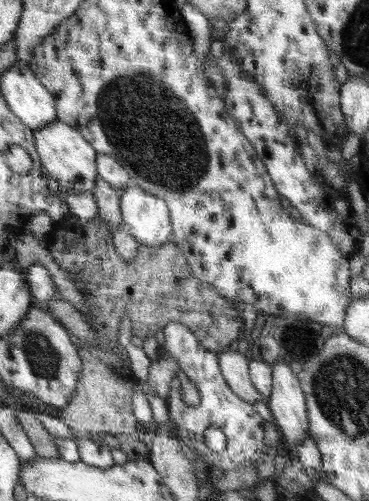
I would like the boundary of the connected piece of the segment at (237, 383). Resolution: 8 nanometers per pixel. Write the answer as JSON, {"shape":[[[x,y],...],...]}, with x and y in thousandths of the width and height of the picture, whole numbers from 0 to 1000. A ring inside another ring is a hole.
{"shape":[[[637,693],[615,695],[596,707],[596,737],[618,768],[661,800],[688,808],[696,800],[721,798],[718,792],[683,768],[675,750],[675,715],[645,703]]]}

